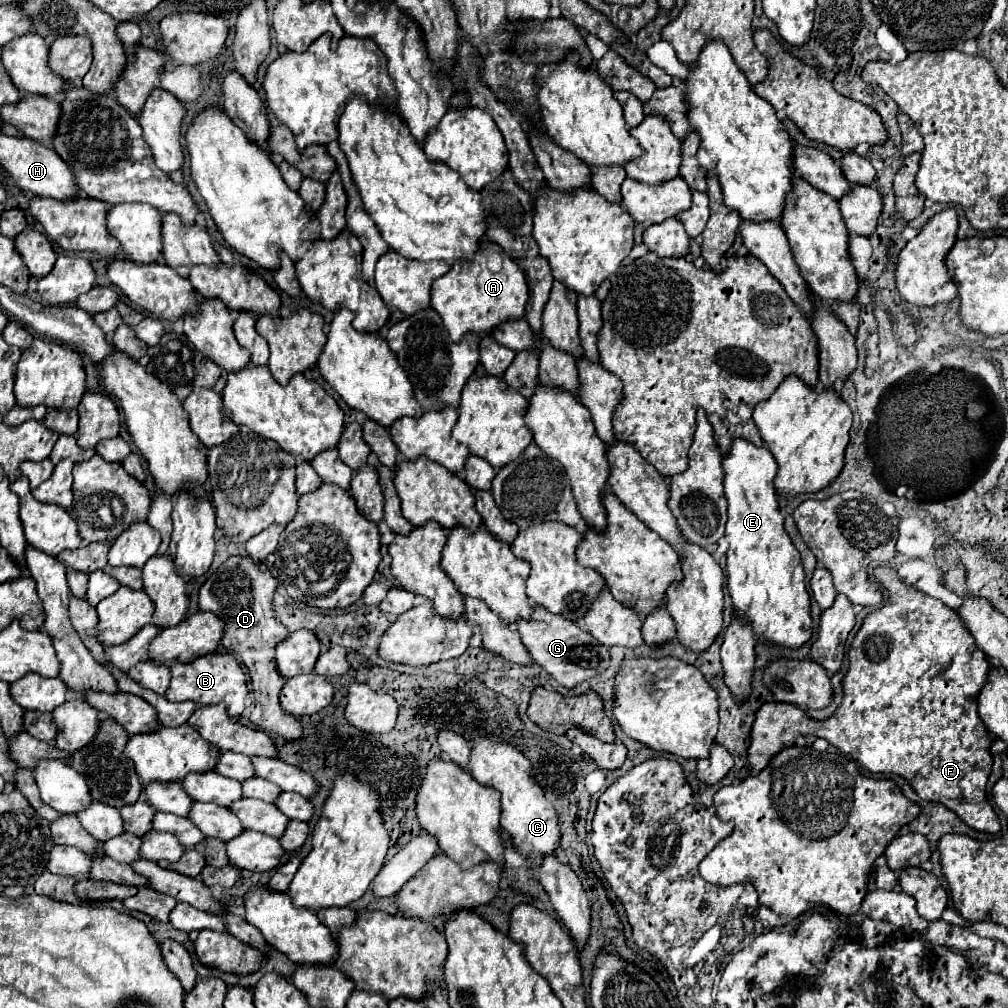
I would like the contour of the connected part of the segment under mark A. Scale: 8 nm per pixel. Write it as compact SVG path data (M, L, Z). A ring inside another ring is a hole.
M488 240L482 242L474 262L454 262L452 270L432 284L432 308L440 314L454 342L460 342L466 332L490 336L500 324L524 318L526 302L528 286L524 272L500 250L500 246Z

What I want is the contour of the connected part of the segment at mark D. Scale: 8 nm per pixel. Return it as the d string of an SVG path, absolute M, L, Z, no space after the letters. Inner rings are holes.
M232 556L228 558L214 576L210 576L200 588L200 610L212 612L220 620L224 620L224 636L220 644L238 656L238 660L248 668L252 690L254 690L254 710L250 714L250 722L260 726L262 730L270 730L274 734L284 736L286 740L296 740L302 736L302 724L296 716L286 714L280 708L280 690L286 678L278 672L274 648L282 638L288 638L286 626L278 624L274 618L272 596L276 592L276 578L270 574L264 562L254 562L250 558Z

